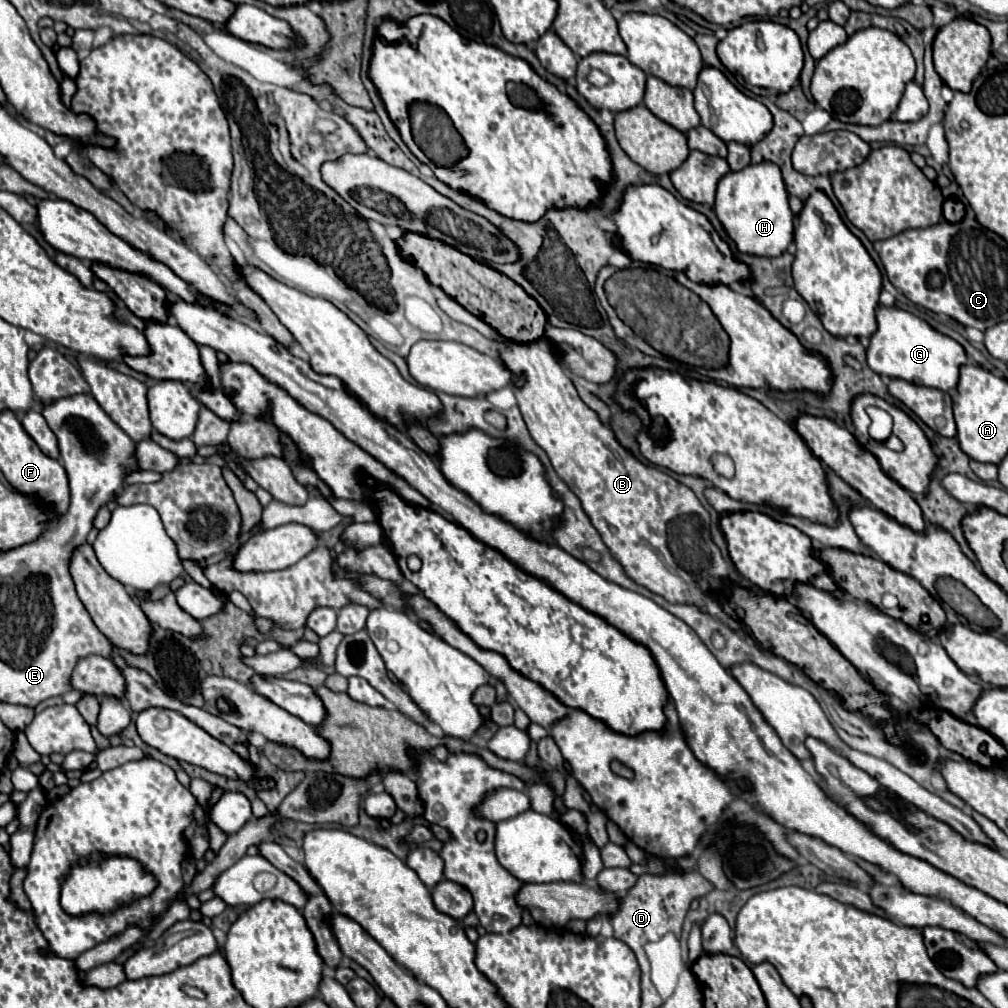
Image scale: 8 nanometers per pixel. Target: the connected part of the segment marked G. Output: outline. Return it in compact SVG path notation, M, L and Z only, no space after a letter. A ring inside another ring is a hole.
M897 307L877 309L877 331L867 349L867 363L877 375L903 379L921 387L951 391L959 381L959 367L967 361L963 347L947 335L931 329L923 319Z

